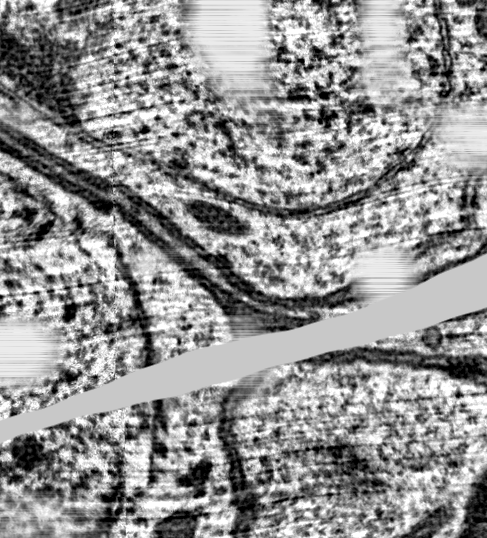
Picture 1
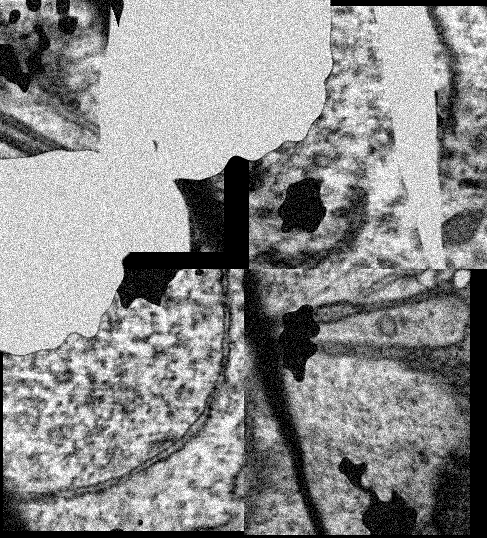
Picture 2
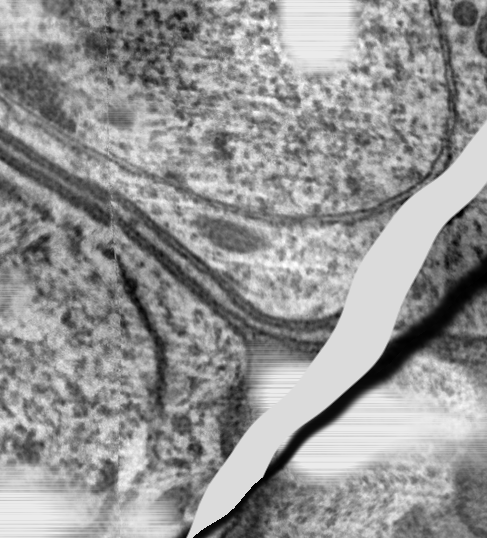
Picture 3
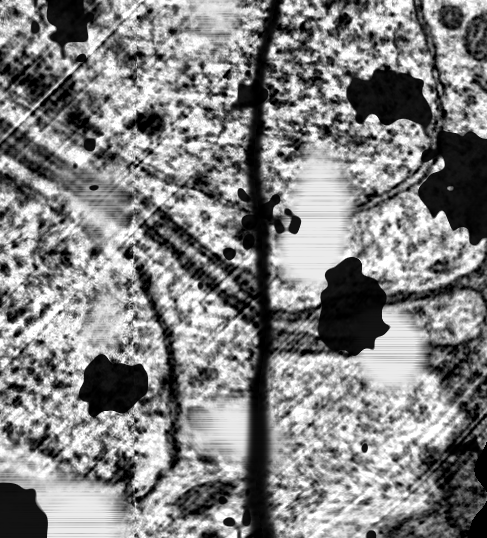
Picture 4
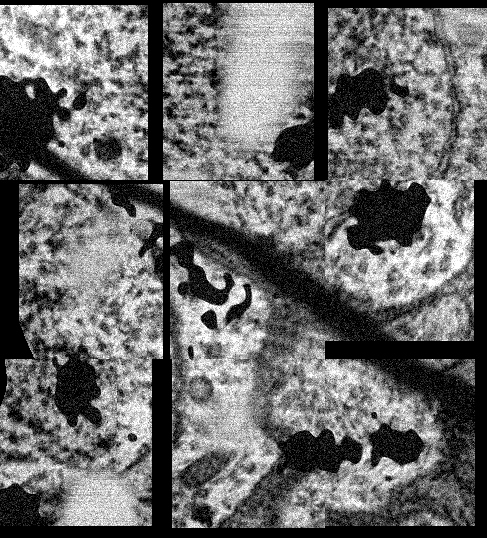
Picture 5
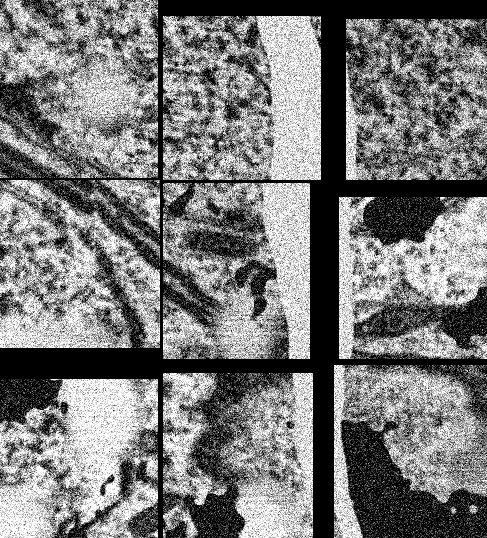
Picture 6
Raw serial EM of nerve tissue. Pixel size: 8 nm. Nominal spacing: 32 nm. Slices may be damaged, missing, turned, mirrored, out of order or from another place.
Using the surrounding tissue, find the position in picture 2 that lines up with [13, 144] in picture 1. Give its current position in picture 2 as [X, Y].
[6, 130]

